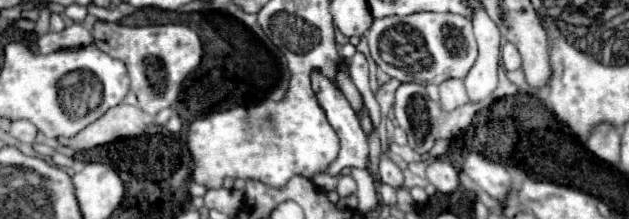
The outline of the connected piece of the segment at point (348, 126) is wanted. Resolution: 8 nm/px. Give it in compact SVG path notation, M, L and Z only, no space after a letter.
M314 70L310 74L310 80L312 80L312 90L314 90L314 96L320 104L320 108L326 112L326 118L330 122L330 126L336 130L338 138L340 138L340 154L338 158L326 168L326 174L328 176L338 176L342 172L342 168L346 166L352 166L352 168L366 168L366 158L368 158L368 138L364 136L360 124L358 124L358 118L356 118L356 112L352 110L350 102L346 100L346 96L340 92L340 88L328 78L324 76L320 70Z

